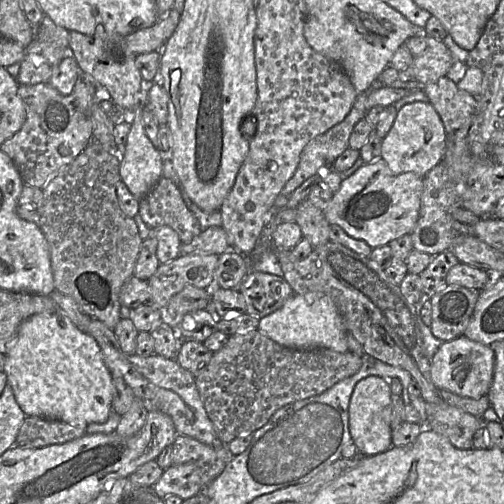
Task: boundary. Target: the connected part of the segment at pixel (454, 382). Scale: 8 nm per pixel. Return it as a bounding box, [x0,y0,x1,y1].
[431,336,495,399]

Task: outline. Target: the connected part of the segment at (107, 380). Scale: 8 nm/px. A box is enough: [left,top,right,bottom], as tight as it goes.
[3,313,113,427]

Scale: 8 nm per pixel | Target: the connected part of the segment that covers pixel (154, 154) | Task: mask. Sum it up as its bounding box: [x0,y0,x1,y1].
[120,120,163,199]

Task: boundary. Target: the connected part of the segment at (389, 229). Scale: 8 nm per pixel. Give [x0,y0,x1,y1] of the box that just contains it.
[323,160,424,249]

